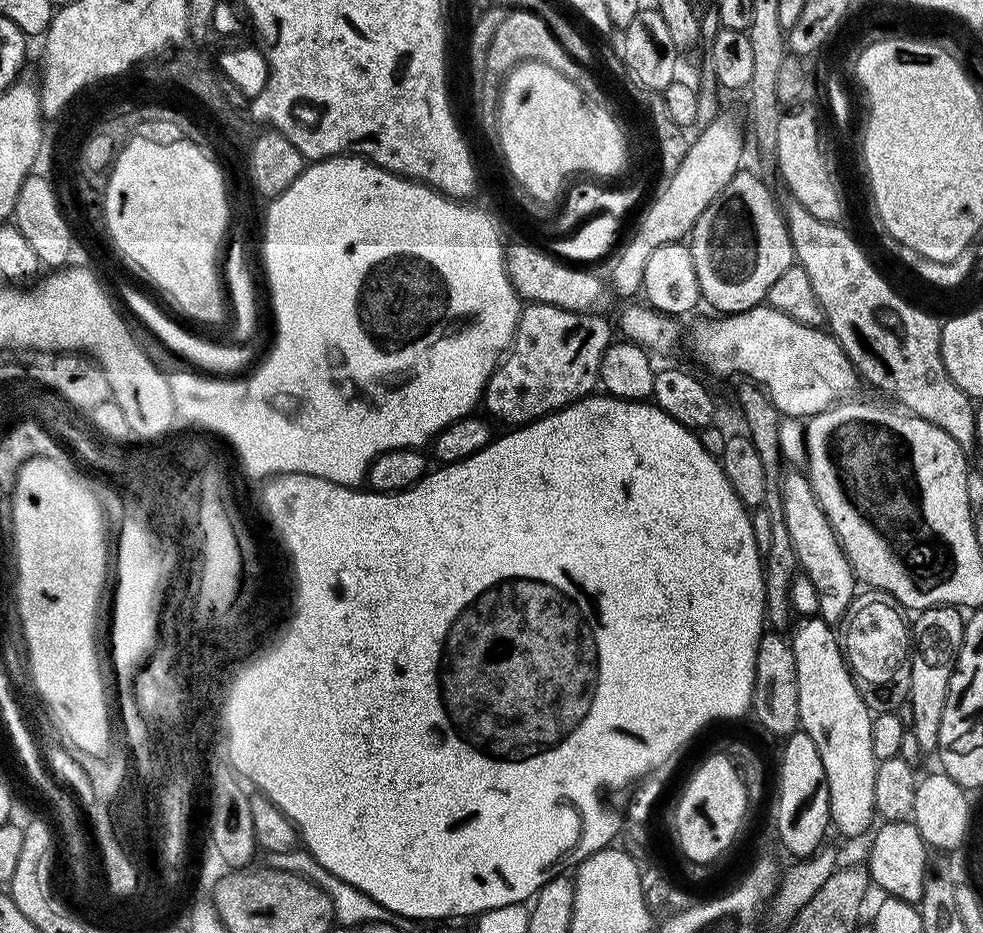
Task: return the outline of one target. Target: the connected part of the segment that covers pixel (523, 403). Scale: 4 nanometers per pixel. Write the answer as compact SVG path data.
M529 303L527 307L521 311L520 320L516 324L516 334L512 337L511 345L506 355L496 365L495 372L489 378L487 386L484 387L482 397L482 408L489 412L487 415L493 421L501 420L502 423L508 424L504 426L519 426L528 424L531 420L537 420L539 416L548 416L552 412L557 412L559 408L565 408L567 404L574 404L577 400L583 400L585 396L593 391L592 387L597 387L600 378L600 363L604 357L604 352L608 349L609 344L614 340L614 328L607 324L596 312L571 312L570 310L562 310L558 306L550 306L549 304L533 304Z

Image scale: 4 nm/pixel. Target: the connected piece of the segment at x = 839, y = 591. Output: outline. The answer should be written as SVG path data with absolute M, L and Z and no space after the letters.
M800 470L788 471L783 473L784 485L779 485L778 491L786 528L790 530L790 540L794 542L796 562L803 575L814 582L814 591L818 594L819 619L836 626L847 617L848 608L858 595L856 571L850 566L848 556L844 553L840 539L834 534L822 506L818 506L818 498L814 498L807 475Z

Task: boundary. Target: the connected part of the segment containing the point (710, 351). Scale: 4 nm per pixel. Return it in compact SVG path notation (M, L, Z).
M757 306L746 310L745 312L737 312L735 314L724 314L719 318L720 320L700 320L692 328L692 352L709 368L712 372L717 372L720 376L732 376L747 378L756 384L760 385L768 397L772 399L772 405L778 409L781 417L794 416L797 418L807 418L809 416L817 416L822 410L832 407L833 404L839 404L841 400L851 397L852 392L858 385L858 377L856 375L856 367L850 362L850 358L842 350L842 346L836 341L835 336L829 334L827 331L820 328L811 328L802 322L794 322L794 318L790 318L786 314L782 314L778 310L769 308L767 306Z

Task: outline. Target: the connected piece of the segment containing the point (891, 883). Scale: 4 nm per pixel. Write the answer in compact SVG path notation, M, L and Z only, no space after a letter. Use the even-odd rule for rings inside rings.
M889 820L875 829L872 849L868 852L866 867L871 883L880 887L884 894L894 900L905 900L907 904L919 905L922 898L924 876L930 863L930 849L924 843L922 834L918 834L915 824L908 820Z

